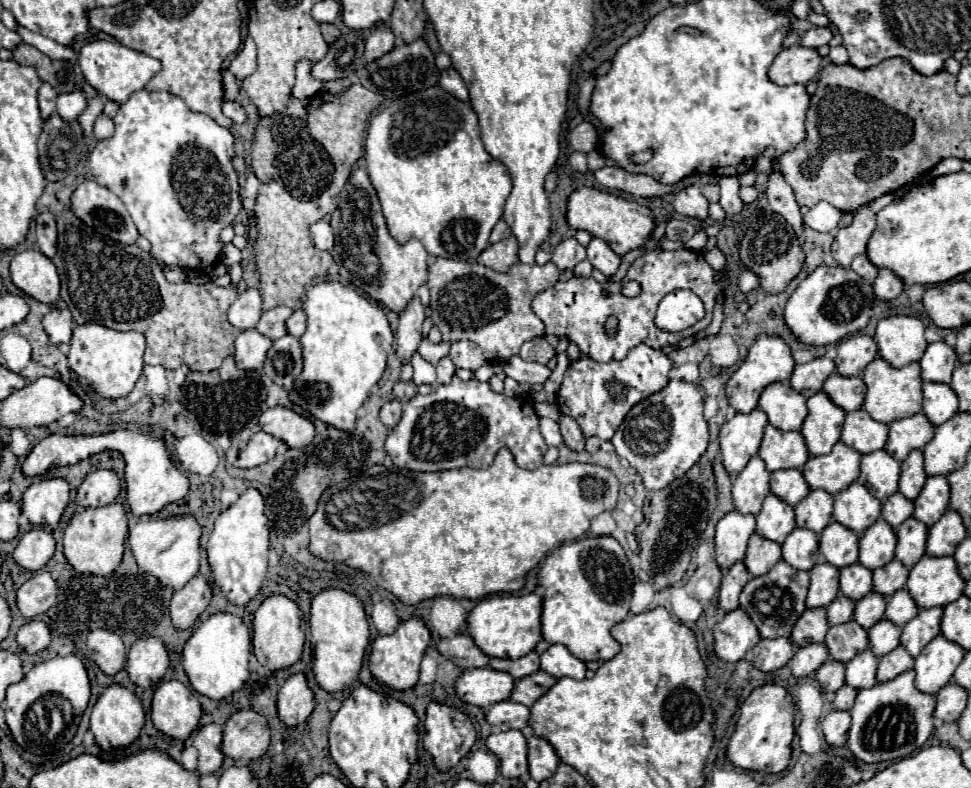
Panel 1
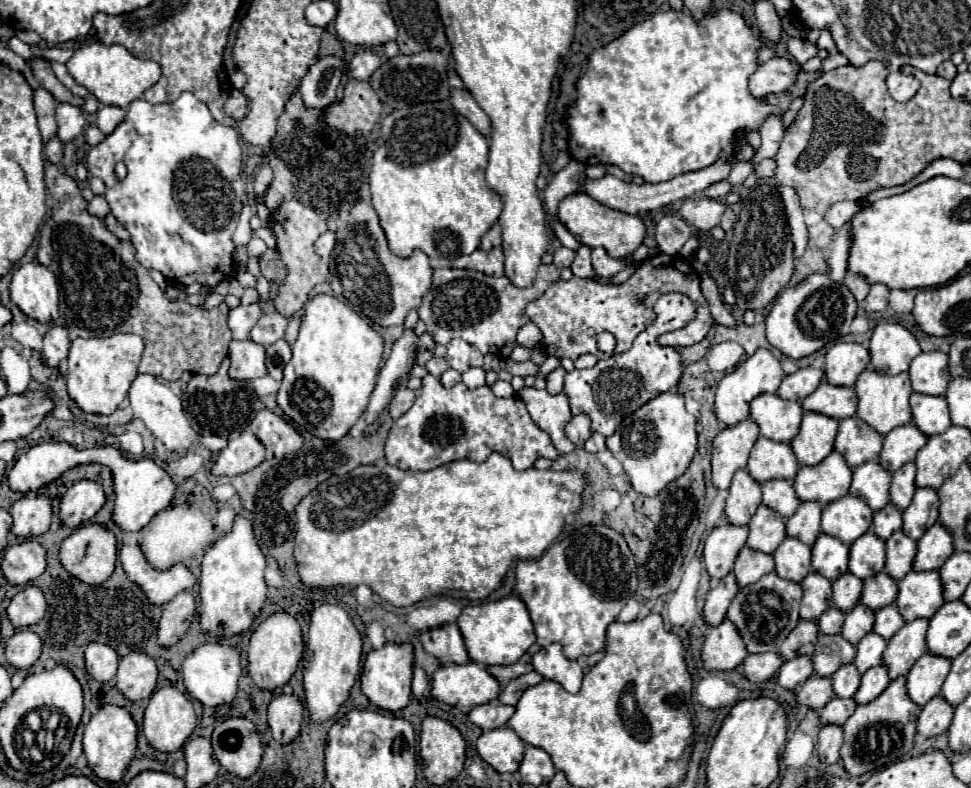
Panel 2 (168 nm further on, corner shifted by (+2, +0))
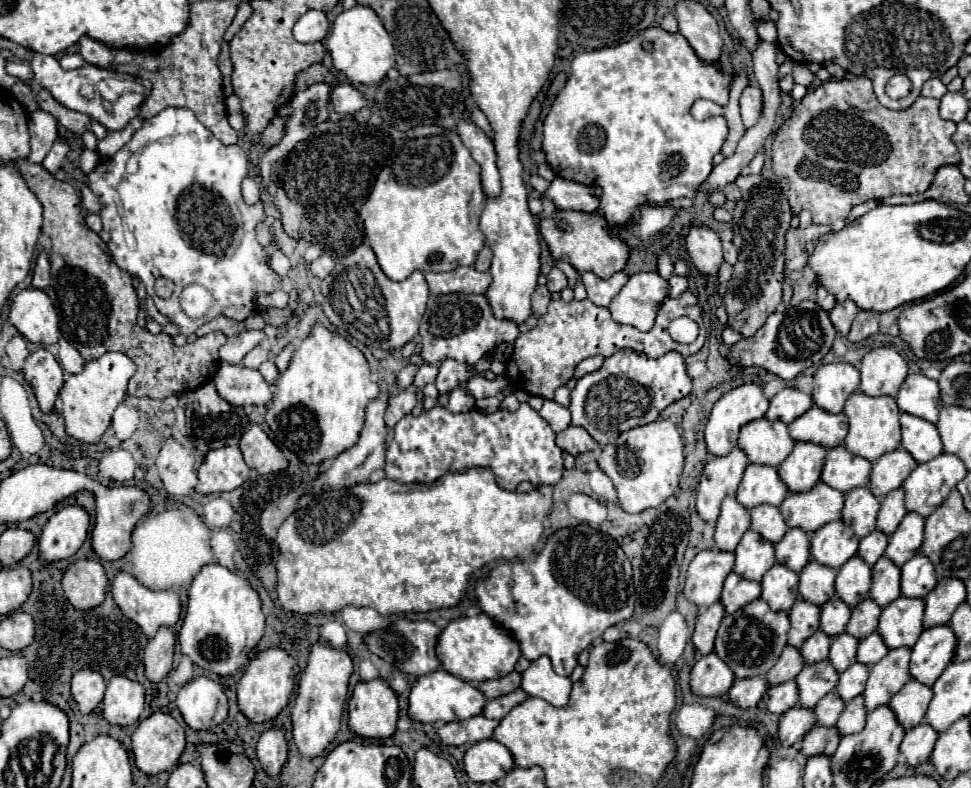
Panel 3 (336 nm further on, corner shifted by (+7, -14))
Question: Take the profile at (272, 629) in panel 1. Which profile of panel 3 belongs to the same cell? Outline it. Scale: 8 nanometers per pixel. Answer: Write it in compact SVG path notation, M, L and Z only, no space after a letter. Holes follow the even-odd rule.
M267 648L267 650L257 652L257 656L249 662L247 670L243 672L243 676L237 684L239 710L251 722L269 722L287 706L295 680L297 680L297 674L299 674L297 660L291 654L287 654L283 648Z

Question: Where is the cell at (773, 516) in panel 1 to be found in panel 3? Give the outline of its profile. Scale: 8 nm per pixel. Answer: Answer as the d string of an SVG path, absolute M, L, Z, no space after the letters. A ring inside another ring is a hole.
M747 530L735 548L735 572L749 578L761 580L761 576L775 564L775 548L769 540L761 540L757 532Z

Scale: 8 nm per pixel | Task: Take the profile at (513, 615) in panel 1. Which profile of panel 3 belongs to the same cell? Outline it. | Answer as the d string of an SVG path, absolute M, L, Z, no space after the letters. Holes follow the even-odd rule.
M479 614L471 618L451 620L439 636L437 656L447 672L467 682L483 682L513 672L515 662L521 658L521 648L517 648L517 640L513 640L513 636L505 632L505 628L497 628L497 624L489 620L489 616Z

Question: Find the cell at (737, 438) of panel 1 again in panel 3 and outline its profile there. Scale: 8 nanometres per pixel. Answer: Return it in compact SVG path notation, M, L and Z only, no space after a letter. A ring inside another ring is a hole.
M739 446L725 456L713 456L703 470L701 484L697 488L697 512L703 520L713 522L719 516L721 500L733 496L741 482L741 476L749 460Z

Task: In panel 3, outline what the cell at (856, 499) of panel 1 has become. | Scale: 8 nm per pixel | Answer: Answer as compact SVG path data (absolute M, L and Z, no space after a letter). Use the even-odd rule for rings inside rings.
M829 522L811 534L811 556L813 560L831 568L843 566L851 556L857 554L859 538L843 522Z

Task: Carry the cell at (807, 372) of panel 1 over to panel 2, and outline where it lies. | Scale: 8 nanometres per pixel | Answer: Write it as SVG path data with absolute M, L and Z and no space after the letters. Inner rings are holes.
M800 368L782 380L782 384L778 388L778 396L784 400L798 400L800 402L818 388L822 378L824 378L822 370Z

